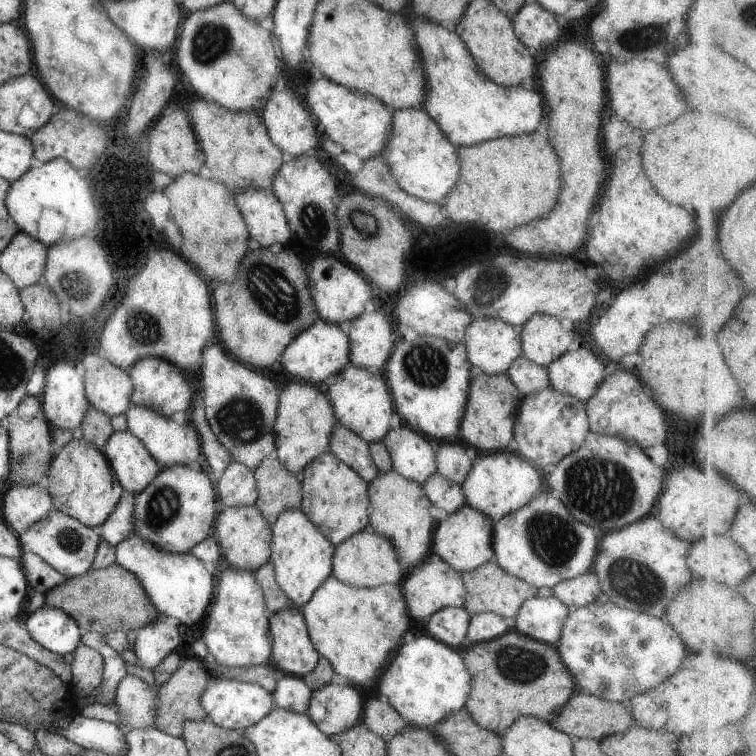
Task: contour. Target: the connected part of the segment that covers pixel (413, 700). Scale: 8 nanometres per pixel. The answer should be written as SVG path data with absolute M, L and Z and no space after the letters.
M430 636L406 638L404 642L381 675L378 691L408 725L433 730L449 715L465 708L473 677L464 665L462 650L448 647Z

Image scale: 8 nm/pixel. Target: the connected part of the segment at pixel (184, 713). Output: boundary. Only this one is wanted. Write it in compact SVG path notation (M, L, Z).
M196 656L183 658L182 665L170 676L170 679L157 688L157 718L155 728L172 737L182 737L183 727L187 721L205 721L207 713L201 706L201 695L204 693L209 672Z

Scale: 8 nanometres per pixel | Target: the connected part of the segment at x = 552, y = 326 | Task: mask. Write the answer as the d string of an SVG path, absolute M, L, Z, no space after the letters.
M535 314L529 318L520 333L521 354L544 367L566 354L574 340L574 330L562 329L560 321L550 314Z

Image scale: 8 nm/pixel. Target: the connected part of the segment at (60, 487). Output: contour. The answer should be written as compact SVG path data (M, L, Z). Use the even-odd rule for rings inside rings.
M83 436L72 439L59 449L52 459L45 487L56 510L76 518L88 527L104 524L124 492L124 488L114 476L109 460Z

